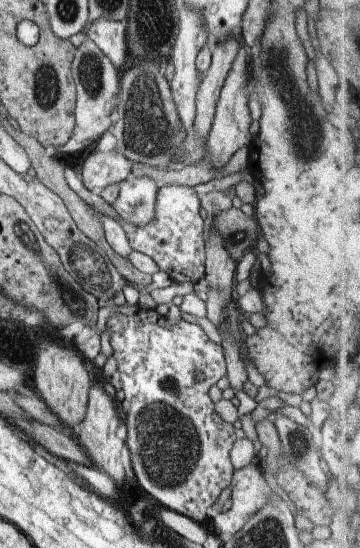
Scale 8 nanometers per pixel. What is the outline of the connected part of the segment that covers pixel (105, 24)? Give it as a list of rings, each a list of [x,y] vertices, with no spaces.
[[[96,19],[90,23],[86,35],[96,43],[115,67],[119,68],[124,65],[126,54],[130,51],[128,29],[127,20]]]

